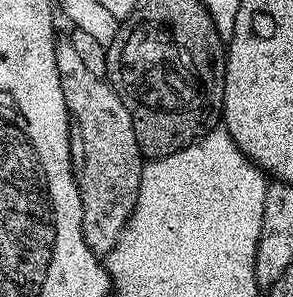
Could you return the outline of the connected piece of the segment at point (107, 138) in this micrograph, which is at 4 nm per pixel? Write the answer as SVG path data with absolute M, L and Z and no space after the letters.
M70 41L60 42L55 52L57 73L61 77L61 89L65 93L67 115L71 118L71 170L75 172L75 180L81 193L85 245L89 245L89 249L96 255L106 257L113 249L113 245L117 245L121 233L135 212L145 156L139 151L137 133L133 129L129 109L125 109L121 97L117 97L117 93L106 78L89 73L89 69L85 69L77 49L73 49Z

